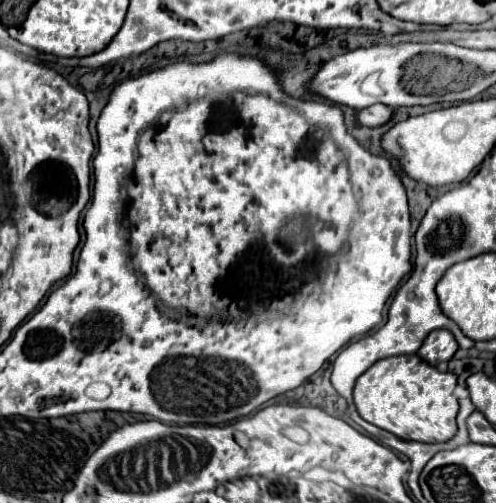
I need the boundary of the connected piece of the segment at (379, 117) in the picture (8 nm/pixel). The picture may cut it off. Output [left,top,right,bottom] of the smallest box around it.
[356,105,392,127]

